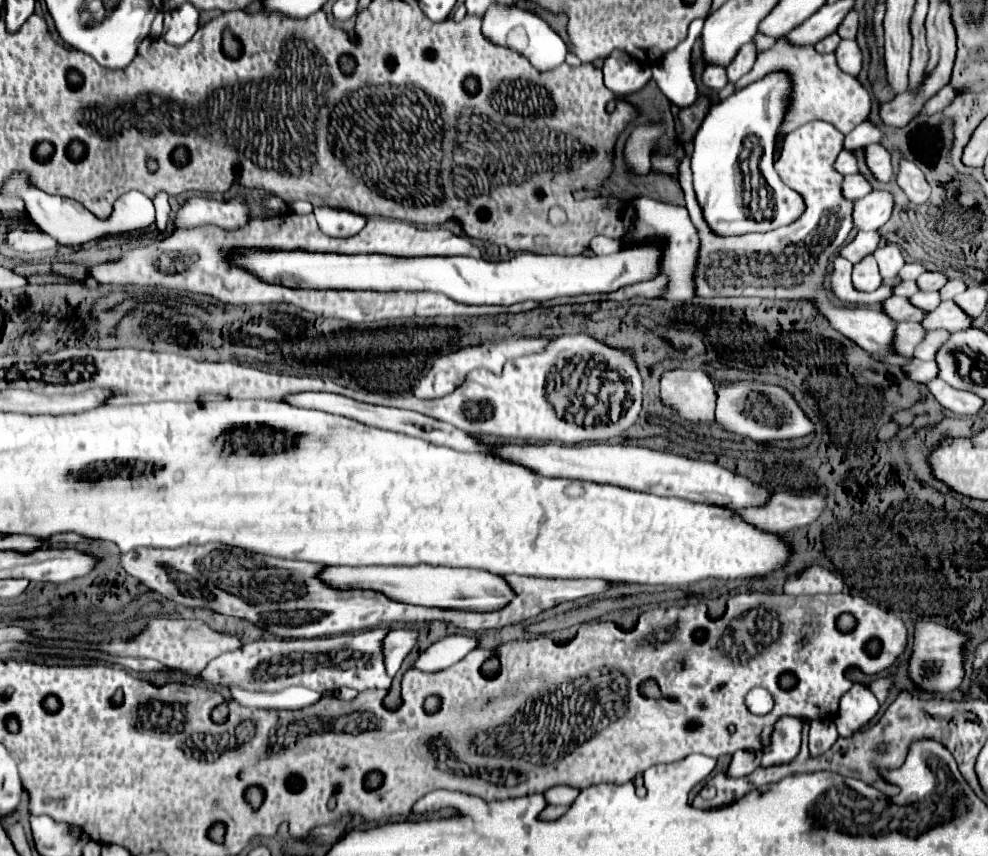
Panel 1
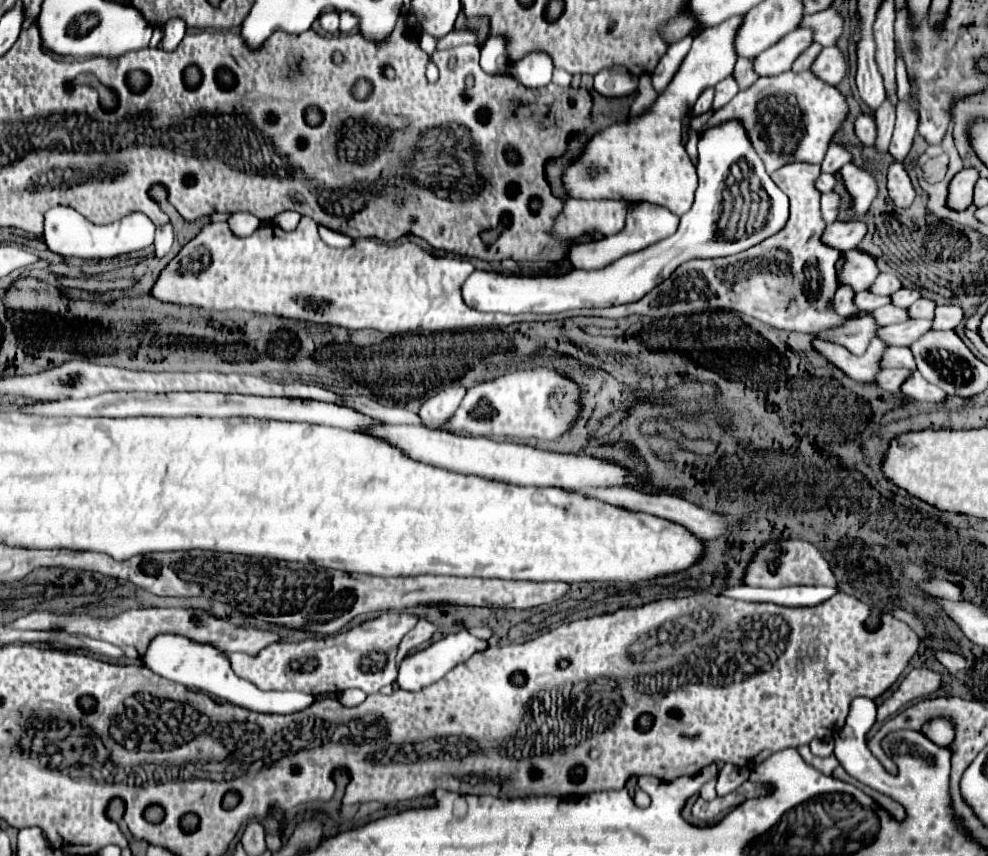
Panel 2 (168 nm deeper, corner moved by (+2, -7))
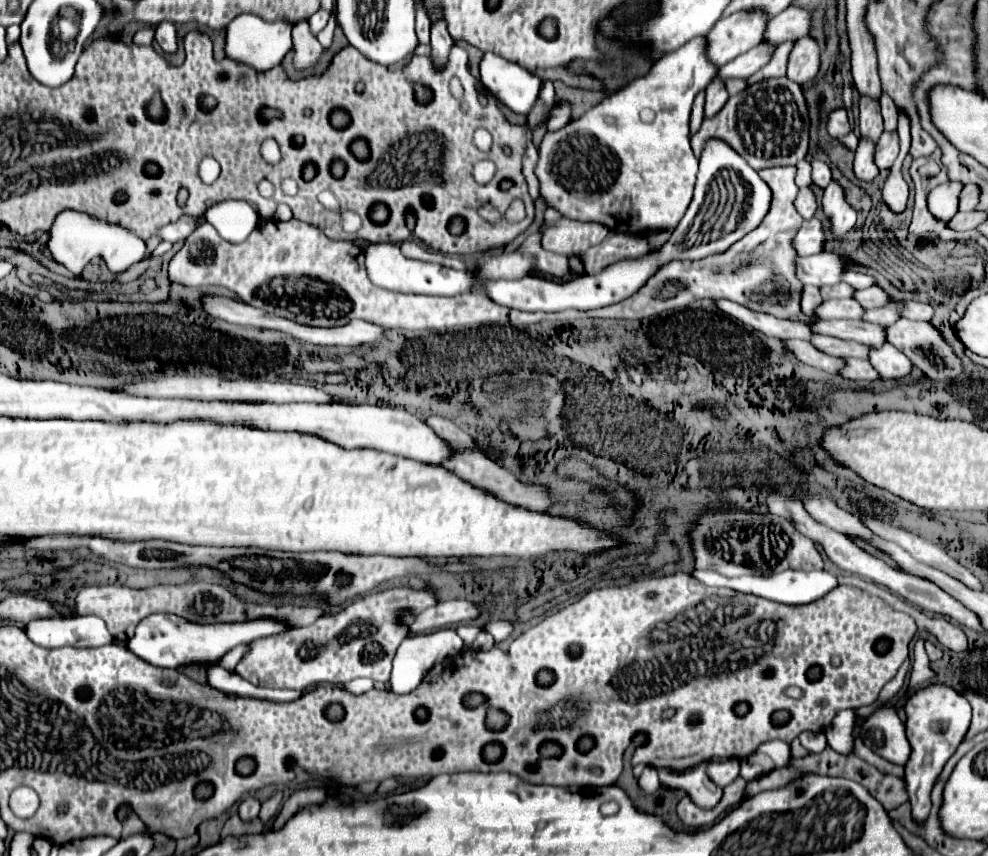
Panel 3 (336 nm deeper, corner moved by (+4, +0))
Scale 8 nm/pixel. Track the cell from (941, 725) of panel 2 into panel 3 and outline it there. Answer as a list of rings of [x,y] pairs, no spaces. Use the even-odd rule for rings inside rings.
[[[930,684],[926,688],[916,690],[904,702],[904,712],[906,712],[906,738],[912,748],[910,758],[904,766],[912,804],[912,820],[924,824],[930,814],[930,790],[938,774],[942,772],[946,760],[956,752],[958,744],[964,740],[972,718],[972,708],[968,700],[954,688],[944,684]]]

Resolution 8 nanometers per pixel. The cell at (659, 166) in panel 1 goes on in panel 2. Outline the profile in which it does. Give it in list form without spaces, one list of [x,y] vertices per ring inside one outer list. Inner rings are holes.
[[[734,15],[716,27],[700,31],[666,91],[658,95],[656,103],[642,117],[628,123],[616,123],[594,135],[584,155],[564,171],[562,183],[566,191],[578,199],[614,197],[650,201],[670,209],[678,217],[684,215],[692,207],[698,177],[696,167],[682,145],[682,119],[704,89],[714,87],[734,71],[738,59],[734,41],[742,21],[744,15]]]

